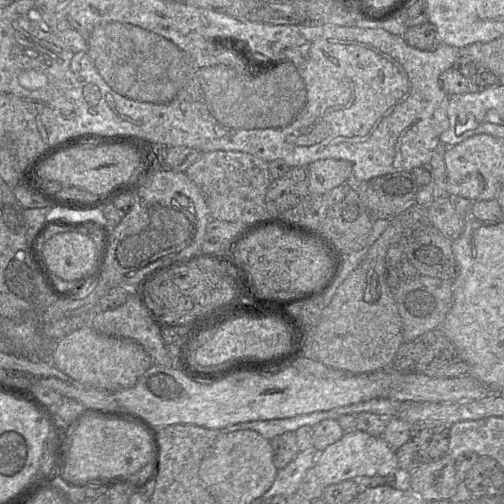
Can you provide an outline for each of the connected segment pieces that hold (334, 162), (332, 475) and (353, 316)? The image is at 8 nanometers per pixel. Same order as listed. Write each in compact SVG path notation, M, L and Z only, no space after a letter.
M344 159L317 160L306 169L310 195L324 195L341 183L352 179L352 164Z
M360 430L345 433L339 441L320 452L314 465L314 471L324 487L347 480L359 482L374 476L400 475L396 451L382 437L372 436Z
M390 223L323 309L314 328L317 360L322 364L351 375L390 369L404 338L393 290L385 281L386 252L401 232Z

